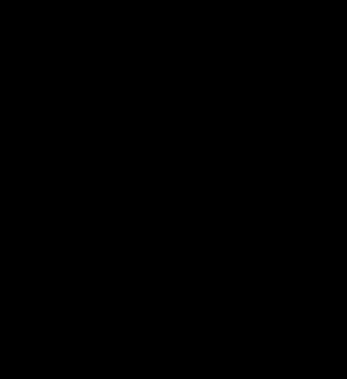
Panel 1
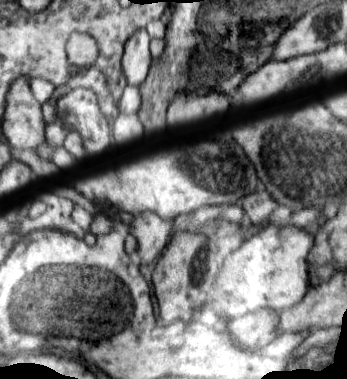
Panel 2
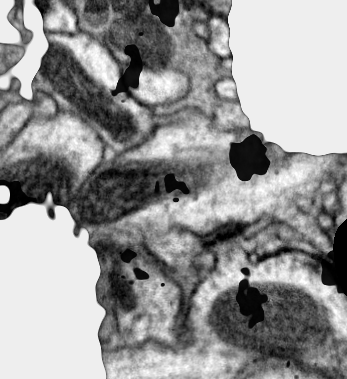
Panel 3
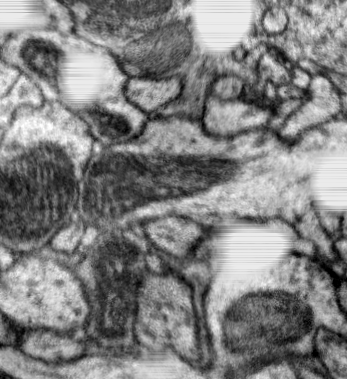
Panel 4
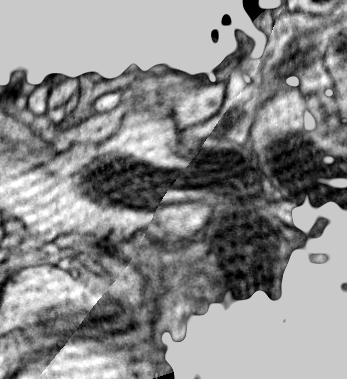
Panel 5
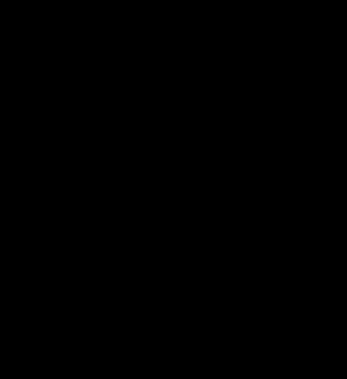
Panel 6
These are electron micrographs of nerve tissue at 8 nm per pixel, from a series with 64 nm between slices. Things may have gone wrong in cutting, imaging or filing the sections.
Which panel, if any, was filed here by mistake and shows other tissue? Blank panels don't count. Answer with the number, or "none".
none

